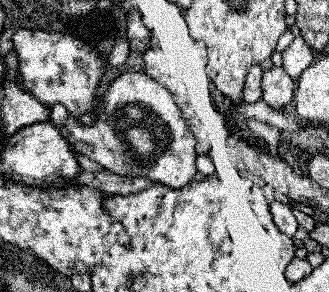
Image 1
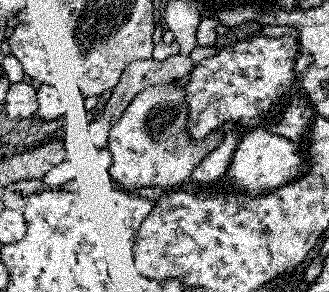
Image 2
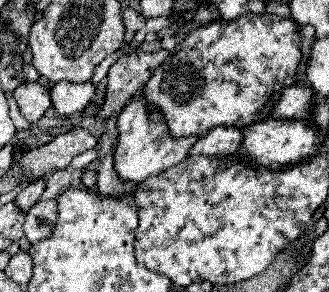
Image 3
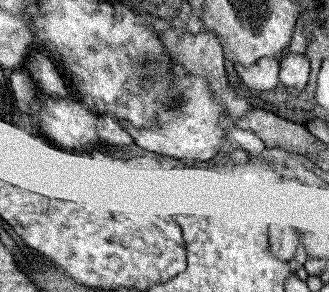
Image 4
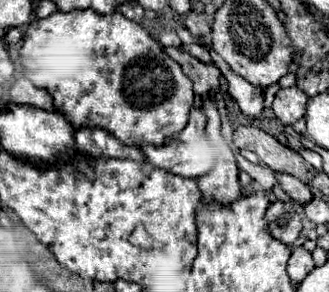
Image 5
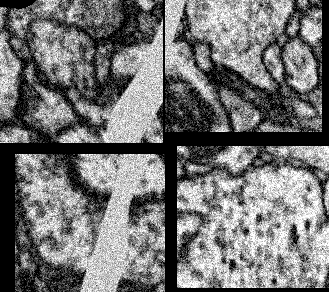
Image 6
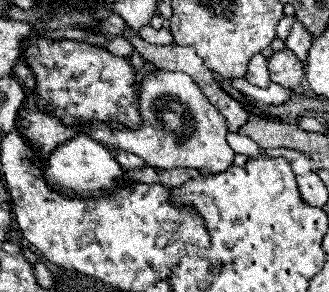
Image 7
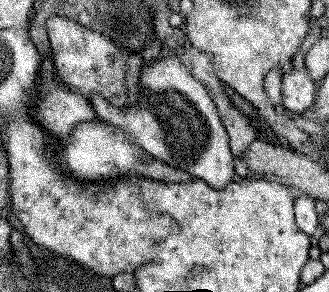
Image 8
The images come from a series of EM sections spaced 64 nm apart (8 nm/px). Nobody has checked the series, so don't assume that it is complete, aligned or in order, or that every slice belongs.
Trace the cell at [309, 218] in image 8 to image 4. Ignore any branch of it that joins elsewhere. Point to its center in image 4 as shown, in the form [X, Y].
[283, 242]

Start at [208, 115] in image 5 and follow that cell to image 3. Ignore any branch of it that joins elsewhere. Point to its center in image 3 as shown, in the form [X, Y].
[108, 185]

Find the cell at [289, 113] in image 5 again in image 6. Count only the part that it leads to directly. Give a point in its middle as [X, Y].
[301, 71]

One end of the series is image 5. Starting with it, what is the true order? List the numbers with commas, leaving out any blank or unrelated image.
5, 3, 4, 2, 7, 1, 8, 6

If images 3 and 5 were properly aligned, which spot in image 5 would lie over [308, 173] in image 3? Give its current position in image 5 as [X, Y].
[18, 175]

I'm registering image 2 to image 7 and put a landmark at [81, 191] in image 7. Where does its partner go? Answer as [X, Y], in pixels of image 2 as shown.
[261, 190]

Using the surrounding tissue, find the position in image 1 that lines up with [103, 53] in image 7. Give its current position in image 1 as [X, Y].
[89, 48]

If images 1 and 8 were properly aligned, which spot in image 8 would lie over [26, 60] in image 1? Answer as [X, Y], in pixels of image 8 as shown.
[59, 50]

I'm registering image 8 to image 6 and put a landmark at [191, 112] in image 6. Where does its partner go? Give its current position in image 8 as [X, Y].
[188, 124]

